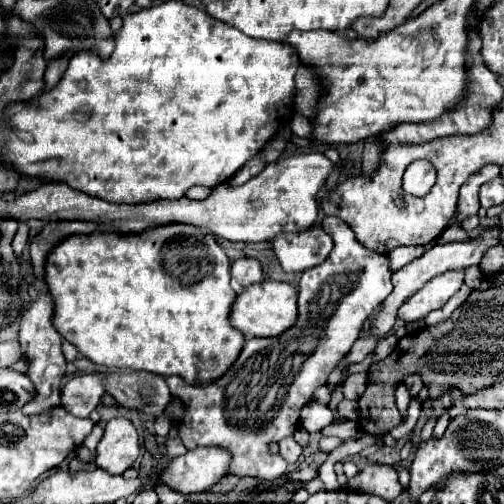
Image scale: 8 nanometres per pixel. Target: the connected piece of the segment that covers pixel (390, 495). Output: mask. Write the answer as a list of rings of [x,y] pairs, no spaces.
[[[367,464],[357,476],[347,480],[347,490],[371,492],[383,500],[395,500],[401,494],[397,472],[389,464]]]

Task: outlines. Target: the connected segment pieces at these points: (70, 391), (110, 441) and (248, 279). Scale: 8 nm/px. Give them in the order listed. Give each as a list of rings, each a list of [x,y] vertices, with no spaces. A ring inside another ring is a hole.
[[[85,374],[69,380],[61,392],[61,406],[75,416],[87,418],[105,394],[105,378],[105,374]]]
[[[111,418],[105,426],[105,434],[97,444],[97,466],[111,472],[123,474],[139,458],[139,434],[131,420]]]
[[[239,258],[231,266],[231,276],[243,286],[251,286],[263,280],[263,268],[255,258]]]

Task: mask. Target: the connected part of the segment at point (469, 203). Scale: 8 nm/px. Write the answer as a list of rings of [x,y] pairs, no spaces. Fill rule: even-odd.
[[[485,166],[483,170],[479,170],[477,174],[473,174],[463,186],[461,186],[461,194],[459,194],[459,202],[457,202],[457,222],[465,222],[467,218],[475,216],[479,212],[479,186],[485,184],[487,180],[493,180],[499,176],[499,166]]]

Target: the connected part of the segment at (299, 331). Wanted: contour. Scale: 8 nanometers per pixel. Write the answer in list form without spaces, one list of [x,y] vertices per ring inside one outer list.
[[[323,218],[323,230],[333,238],[333,250],[329,258],[303,272],[299,280],[299,300],[297,300],[297,320],[291,328],[275,338],[249,338],[235,360],[235,364],[217,380],[209,384],[189,384],[181,376],[167,376],[173,398],[181,398],[187,406],[185,418],[179,422],[179,436],[187,448],[199,446],[221,446],[233,454],[231,474],[251,476],[251,468],[265,468],[267,464],[253,464],[261,446],[267,450],[271,442],[283,438],[283,412],[291,412],[291,406],[301,406],[311,402],[315,388],[327,382],[327,374],[339,364],[339,360],[351,350],[353,342],[359,338],[365,320],[383,304],[391,292],[391,268],[387,254],[375,254],[375,250],[365,250],[365,246],[355,238],[351,228],[339,218]]]

